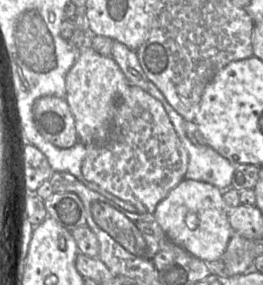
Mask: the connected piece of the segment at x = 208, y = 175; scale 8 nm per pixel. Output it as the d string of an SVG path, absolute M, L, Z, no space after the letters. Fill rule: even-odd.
M148 78L146 80L150 83L148 91L162 103L183 148L187 152L188 166L185 178L212 184L221 191L229 189L234 170L238 164L232 164L210 146L195 146L186 135L185 119L168 103L156 85Z

